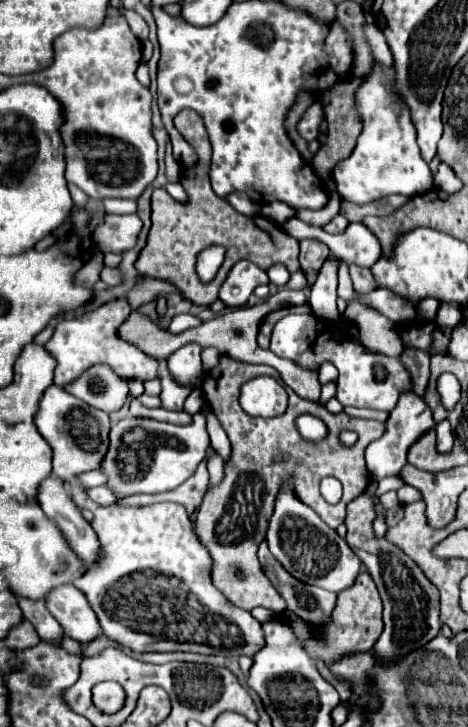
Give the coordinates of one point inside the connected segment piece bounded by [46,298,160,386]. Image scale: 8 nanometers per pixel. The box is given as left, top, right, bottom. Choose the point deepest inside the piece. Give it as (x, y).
(77, 344)

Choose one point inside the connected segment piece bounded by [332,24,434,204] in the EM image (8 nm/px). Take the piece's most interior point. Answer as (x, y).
(386, 160)

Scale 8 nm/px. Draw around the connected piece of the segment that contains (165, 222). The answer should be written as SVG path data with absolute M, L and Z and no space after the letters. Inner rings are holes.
M182 110L176 118L174 124L178 132L184 136L184 140L196 150L198 162L194 166L186 166L180 176L180 184L184 186L188 194L188 202L178 202L174 200L164 188L156 188L152 194L152 228L148 232L146 246L142 248L138 260L136 260L136 270L142 276L150 278L162 278L172 282L174 286L180 288L182 297L194 304L209 306L218 299L218 293L226 274L230 268L240 262L240 260L252 260L258 268L268 270L274 264L284 264L290 274L300 270L298 264L298 240L292 238L290 234L282 232L274 222L266 220L264 216L244 216L238 214L224 198L218 198L214 190L210 188L210 156L212 148L208 142L208 134L204 128L202 118L194 110ZM220 244L226 248L226 260L216 274L216 278L208 284L204 284L198 274L196 274L196 256L208 246Z

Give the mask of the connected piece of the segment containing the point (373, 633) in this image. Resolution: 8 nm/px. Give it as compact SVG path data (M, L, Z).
M366 570L358 574L358 578L350 590L338 592L338 602L336 602L330 618L326 622L322 622L322 626L310 626L304 618L298 618L294 612L290 612L288 616L290 616L288 620L290 620L290 626L296 634L296 638L302 642L302 646L310 654L310 658L324 660L326 664L338 660L334 656L370 650L382 632L382 602L380 602L378 590Z

